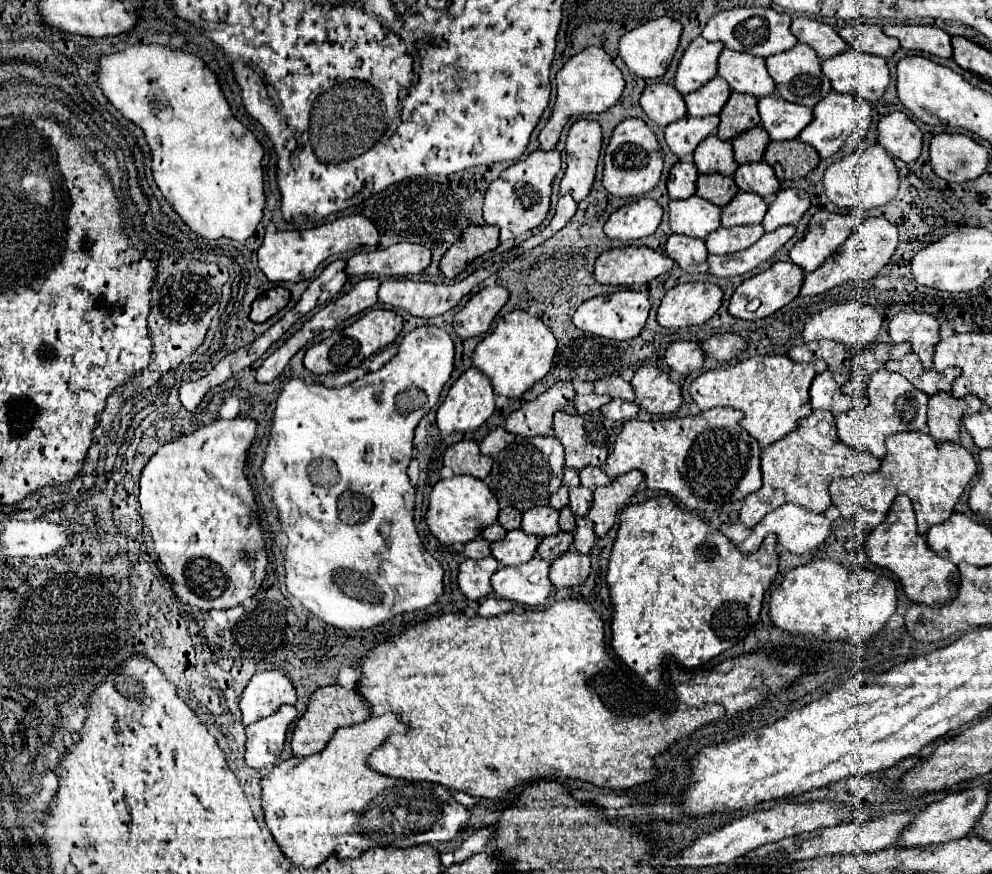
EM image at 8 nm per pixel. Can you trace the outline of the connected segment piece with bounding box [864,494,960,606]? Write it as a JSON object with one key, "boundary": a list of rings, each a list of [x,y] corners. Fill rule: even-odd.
{"boundary":[[[902,494],[890,506],[886,520],[865,538],[864,548],[873,565],[894,572],[898,576],[906,596],[912,602],[942,606],[958,592],[960,572],[954,562],[934,554],[934,550],[926,544],[928,544],[926,538],[916,530],[916,516],[912,510],[912,502],[908,496]]]}

